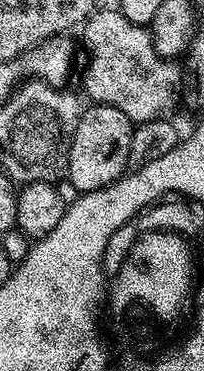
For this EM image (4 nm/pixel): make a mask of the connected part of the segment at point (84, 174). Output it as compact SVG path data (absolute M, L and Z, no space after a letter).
M91 104L83 112L72 139L72 151L66 168L68 182L72 188L78 189L74 191L79 194L100 191L123 177L130 165L134 127L135 122L130 121L124 111L116 111L116 107Z

